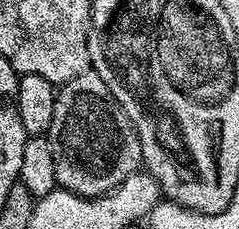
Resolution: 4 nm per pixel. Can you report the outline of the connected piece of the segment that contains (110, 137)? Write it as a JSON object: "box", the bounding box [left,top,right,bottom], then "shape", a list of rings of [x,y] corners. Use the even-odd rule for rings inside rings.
{"box":[49,70,143,199],"shape":[[[87,70],[77,77],[73,77],[68,83],[62,84],[58,88],[55,96],[55,104],[53,105],[53,121],[49,132],[51,140],[51,148],[53,149],[53,169],[55,170],[55,182],[60,188],[74,195],[80,195],[86,199],[96,199],[99,195],[108,195],[115,187],[121,185],[121,181],[125,181],[125,177],[136,174],[143,167],[143,154],[141,153],[141,141],[137,129],[133,125],[133,121],[129,121],[129,117],[125,113],[125,109],[121,109],[119,102],[113,97],[113,93],[109,93],[109,85],[105,85],[105,81],[101,81],[101,77],[93,70]]]}

